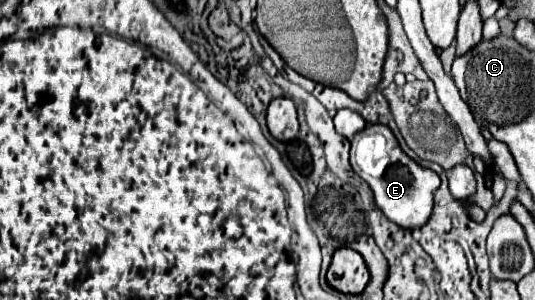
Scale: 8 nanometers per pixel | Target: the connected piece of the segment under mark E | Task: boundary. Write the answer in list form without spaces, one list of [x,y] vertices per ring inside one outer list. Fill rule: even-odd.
[[[367,124],[351,140],[351,166],[357,176],[361,176],[373,190],[377,208],[399,228],[415,230],[423,228],[433,212],[433,194],[439,188],[441,180],[437,172],[419,166],[409,158],[389,126]]]

